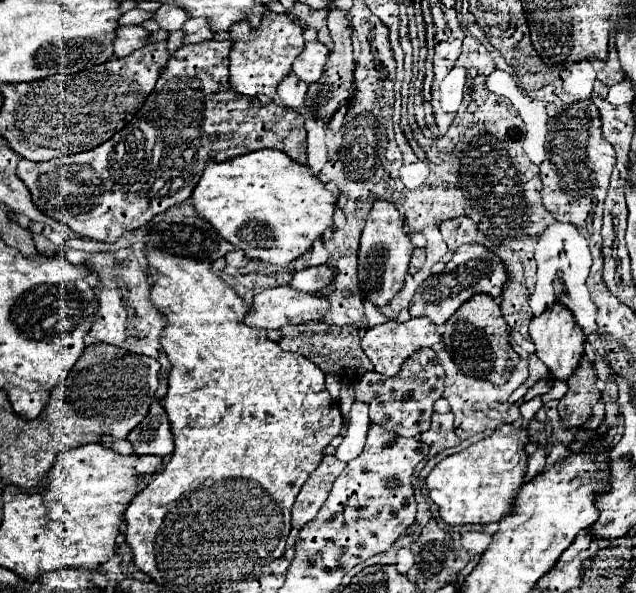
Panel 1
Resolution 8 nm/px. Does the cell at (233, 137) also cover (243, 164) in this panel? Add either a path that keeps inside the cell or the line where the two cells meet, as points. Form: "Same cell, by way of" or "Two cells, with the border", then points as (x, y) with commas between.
Two cells, with the border (204, 172), (205, 164), (209, 160), (220, 162), (233, 159), (235, 156), (243, 155), (250, 151), (267, 148), (281, 151)

